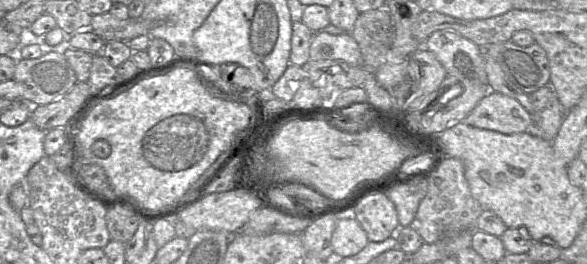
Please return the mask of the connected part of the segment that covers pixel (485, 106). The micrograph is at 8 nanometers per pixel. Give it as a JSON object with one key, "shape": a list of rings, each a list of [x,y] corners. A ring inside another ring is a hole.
{"shape":[[[490,90],[463,122],[510,135],[533,131],[535,119],[516,99]]]}

